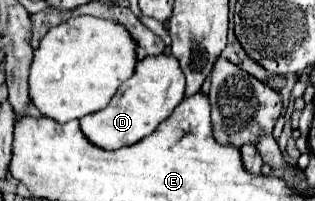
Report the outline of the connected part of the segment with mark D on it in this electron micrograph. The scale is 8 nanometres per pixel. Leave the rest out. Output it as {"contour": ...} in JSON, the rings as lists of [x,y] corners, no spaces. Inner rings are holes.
{"contour":[[[172,54],[146,56],[144,60],[138,60],[134,76],[120,84],[118,92],[104,110],[80,118],[80,130],[88,140],[92,140],[92,144],[104,150],[118,150],[122,146],[136,144],[138,140],[152,134],[156,126],[166,120],[182,102],[184,86],[184,72]]]}

